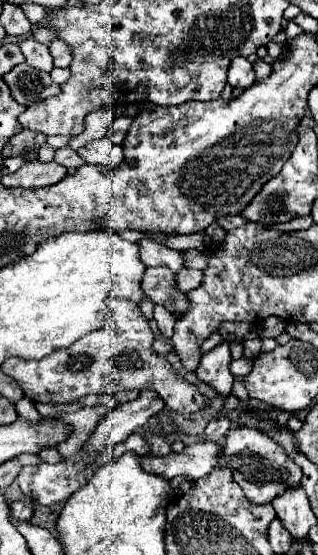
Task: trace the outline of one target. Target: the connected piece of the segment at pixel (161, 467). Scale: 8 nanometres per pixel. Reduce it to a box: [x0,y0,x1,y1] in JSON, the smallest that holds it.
[142,443,216,479]

